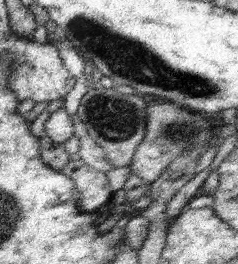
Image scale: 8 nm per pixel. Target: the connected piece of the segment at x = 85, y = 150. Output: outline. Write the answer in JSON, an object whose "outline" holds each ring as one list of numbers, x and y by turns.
{"outline":[[78,115,73,116,73,134,80,139,78,156,87,166,103,173,116,168,110,164,105,150,89,135,86,125,78,118]]}

